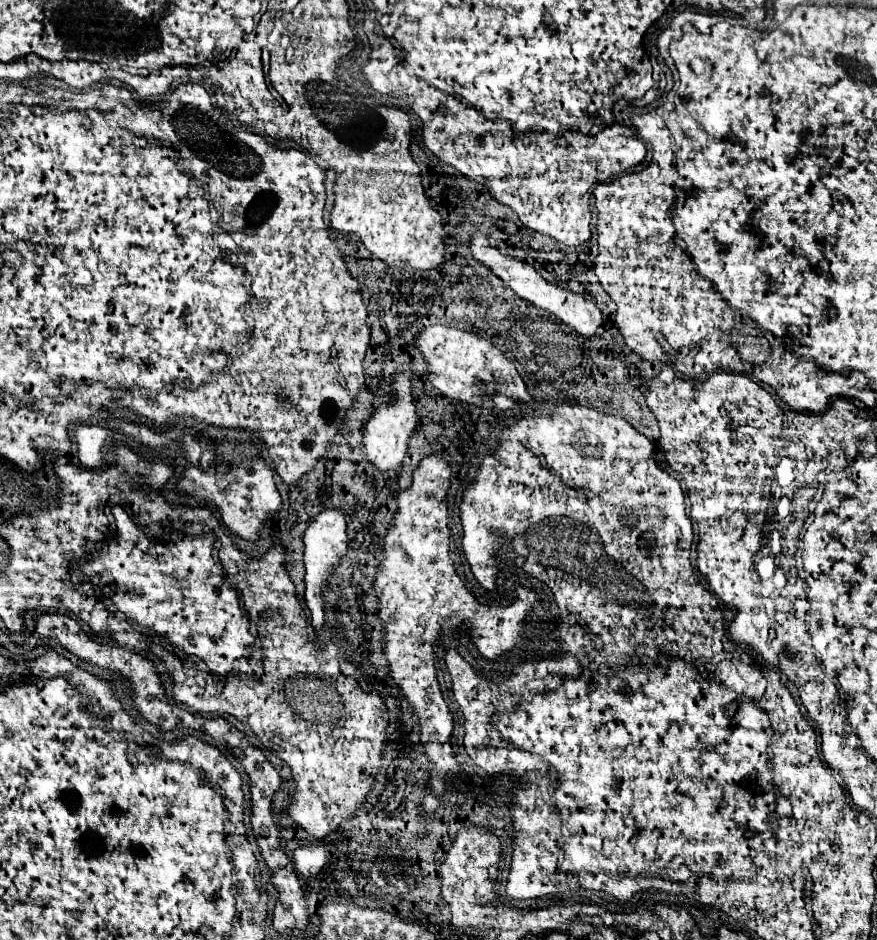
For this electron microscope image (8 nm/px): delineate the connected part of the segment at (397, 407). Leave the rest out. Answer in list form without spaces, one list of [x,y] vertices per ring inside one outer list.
[[[398,373],[392,381],[392,389],[394,389],[396,401],[380,405],[376,409],[376,413],[368,419],[366,431],[364,431],[364,447],[362,447],[362,451],[370,459],[370,463],[376,465],[382,471],[398,469],[402,465],[402,459],[404,459],[406,447],[408,447],[408,439],[410,439],[410,435],[412,435],[412,431],[416,429],[416,423],[418,423],[414,397],[412,397],[410,373]]]

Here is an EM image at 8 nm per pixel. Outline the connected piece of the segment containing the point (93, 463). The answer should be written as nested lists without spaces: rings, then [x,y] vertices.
[[[78,425],[76,427],[76,445],[78,445],[78,459],[84,467],[98,469],[104,463],[102,447],[108,437],[108,431],[98,425]]]

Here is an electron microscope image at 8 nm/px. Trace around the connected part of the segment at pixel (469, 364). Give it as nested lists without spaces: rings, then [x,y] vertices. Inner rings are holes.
[[[432,325],[418,335],[414,347],[428,363],[426,379],[450,399],[458,399],[486,409],[510,409],[516,403],[534,403],[514,363],[508,361],[504,353],[498,351],[498,347],[474,333],[444,325]]]

